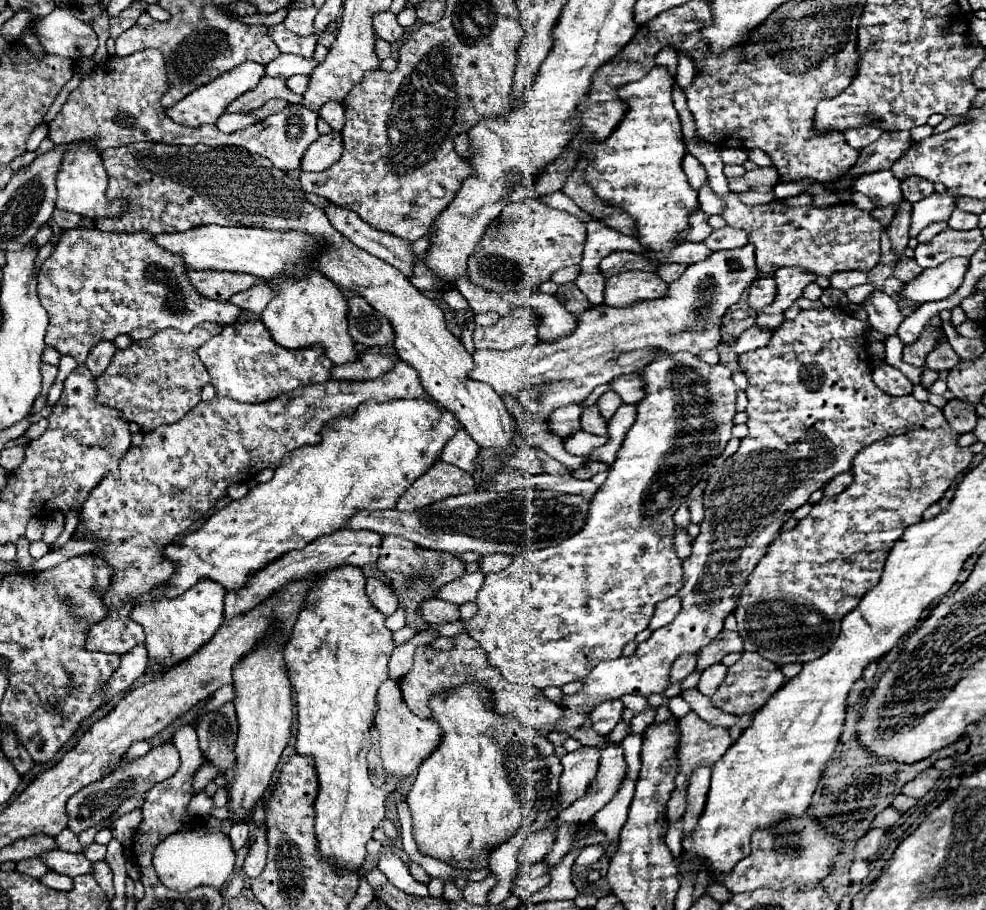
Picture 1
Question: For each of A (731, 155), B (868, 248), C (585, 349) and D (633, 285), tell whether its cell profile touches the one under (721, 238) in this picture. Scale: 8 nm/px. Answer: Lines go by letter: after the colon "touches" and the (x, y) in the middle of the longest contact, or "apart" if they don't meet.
A: apart
B: touches (741, 230)
C: touches (730, 248)
D: apart

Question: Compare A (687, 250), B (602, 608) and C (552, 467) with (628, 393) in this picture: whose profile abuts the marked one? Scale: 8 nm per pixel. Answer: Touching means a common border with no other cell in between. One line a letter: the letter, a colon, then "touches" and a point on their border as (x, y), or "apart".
A: apart
B: touches (642, 389)
C: apart

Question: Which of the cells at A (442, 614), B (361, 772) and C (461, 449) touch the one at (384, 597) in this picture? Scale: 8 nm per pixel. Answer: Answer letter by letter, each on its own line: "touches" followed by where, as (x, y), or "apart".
A: apart
B: touches (371, 601)
C: apart

